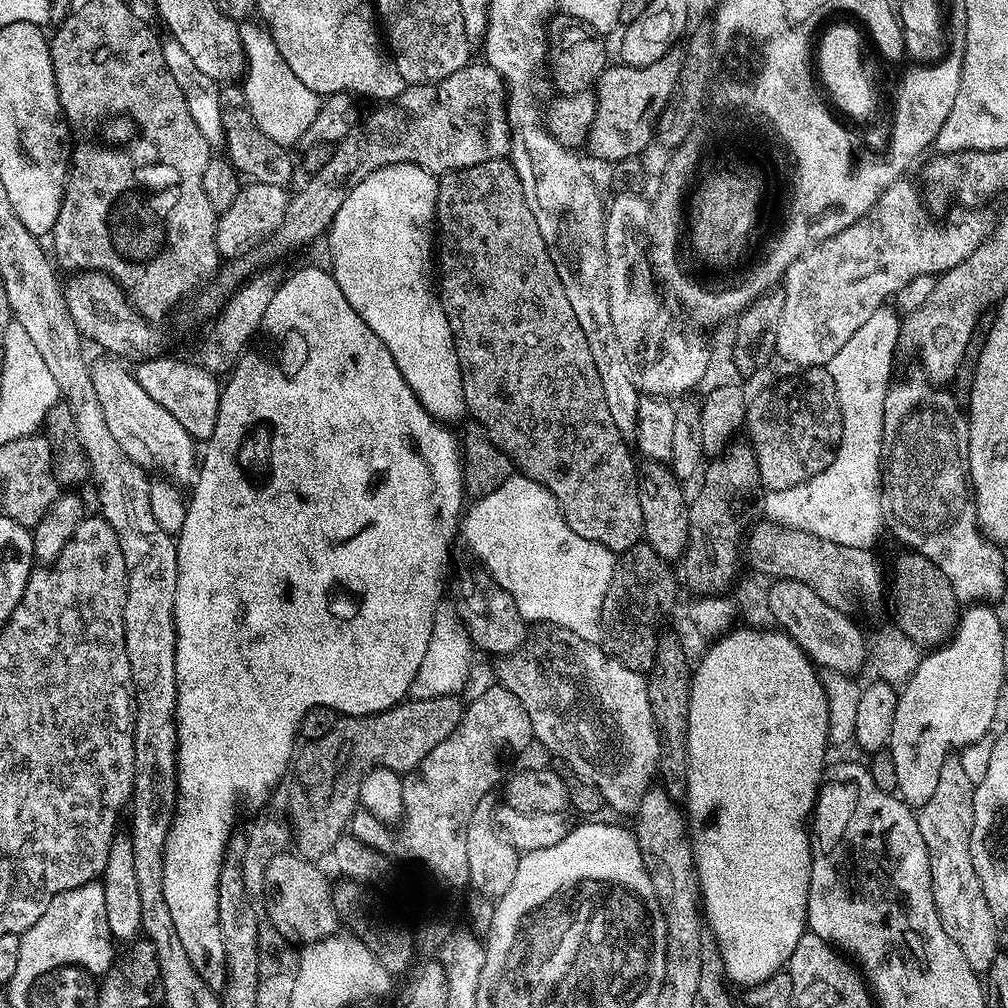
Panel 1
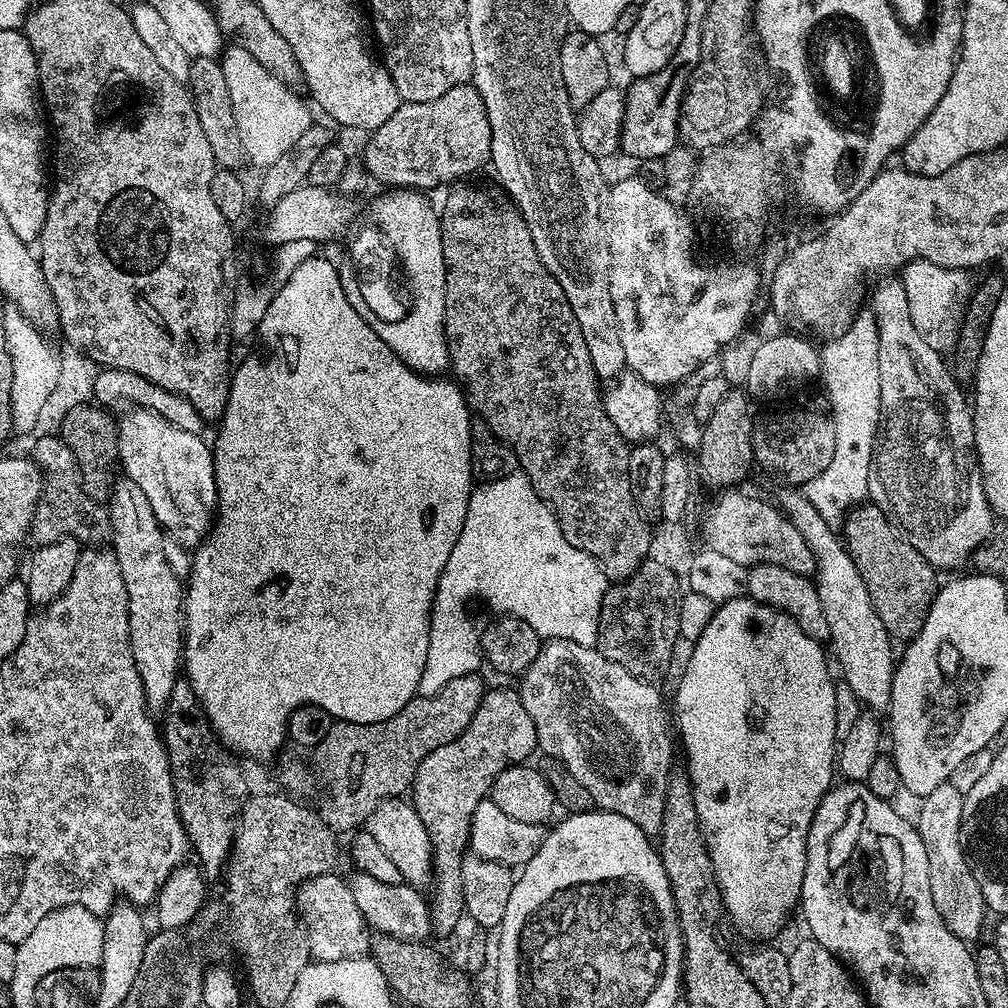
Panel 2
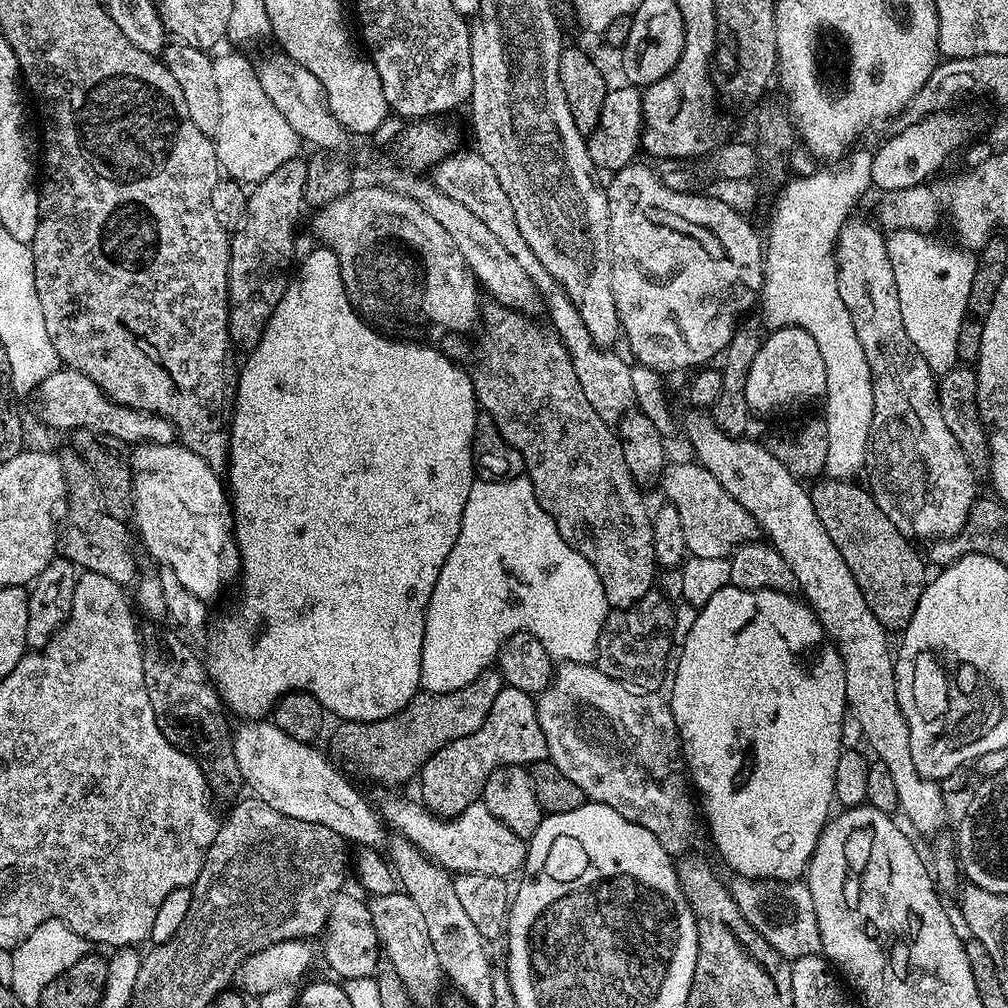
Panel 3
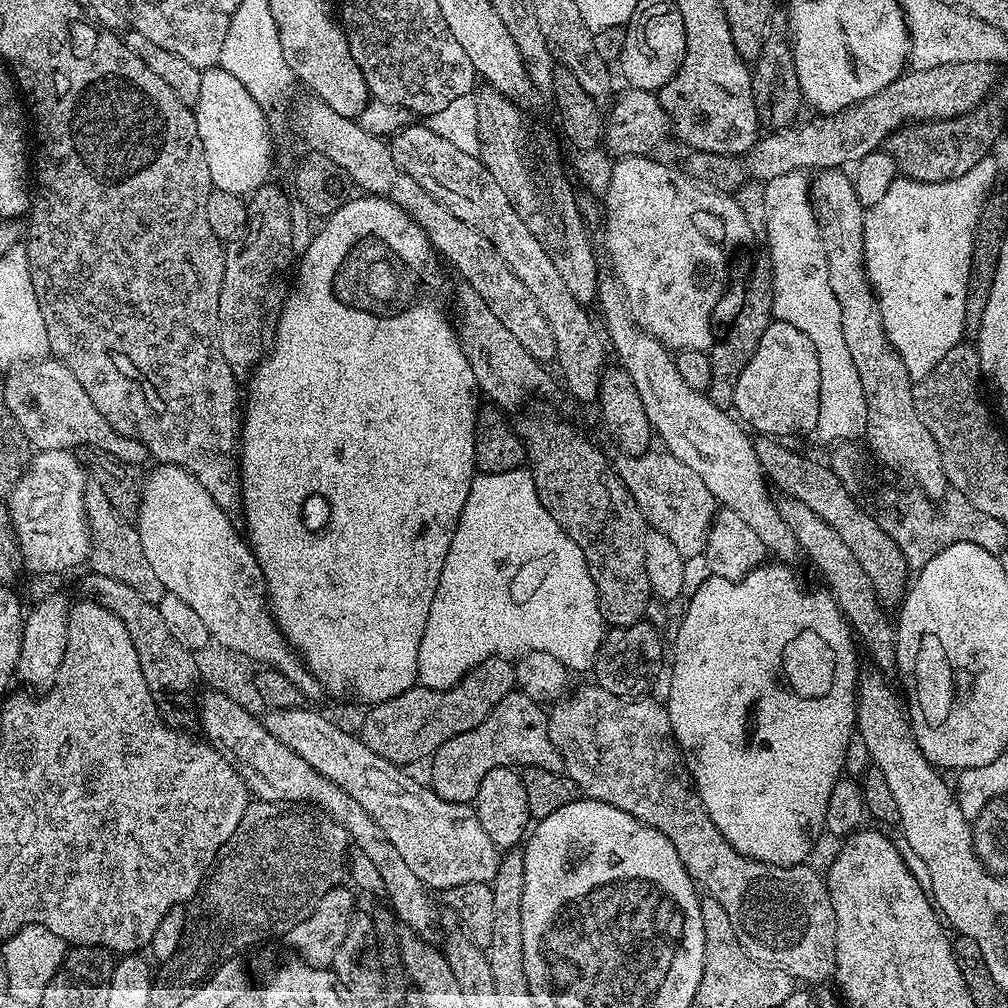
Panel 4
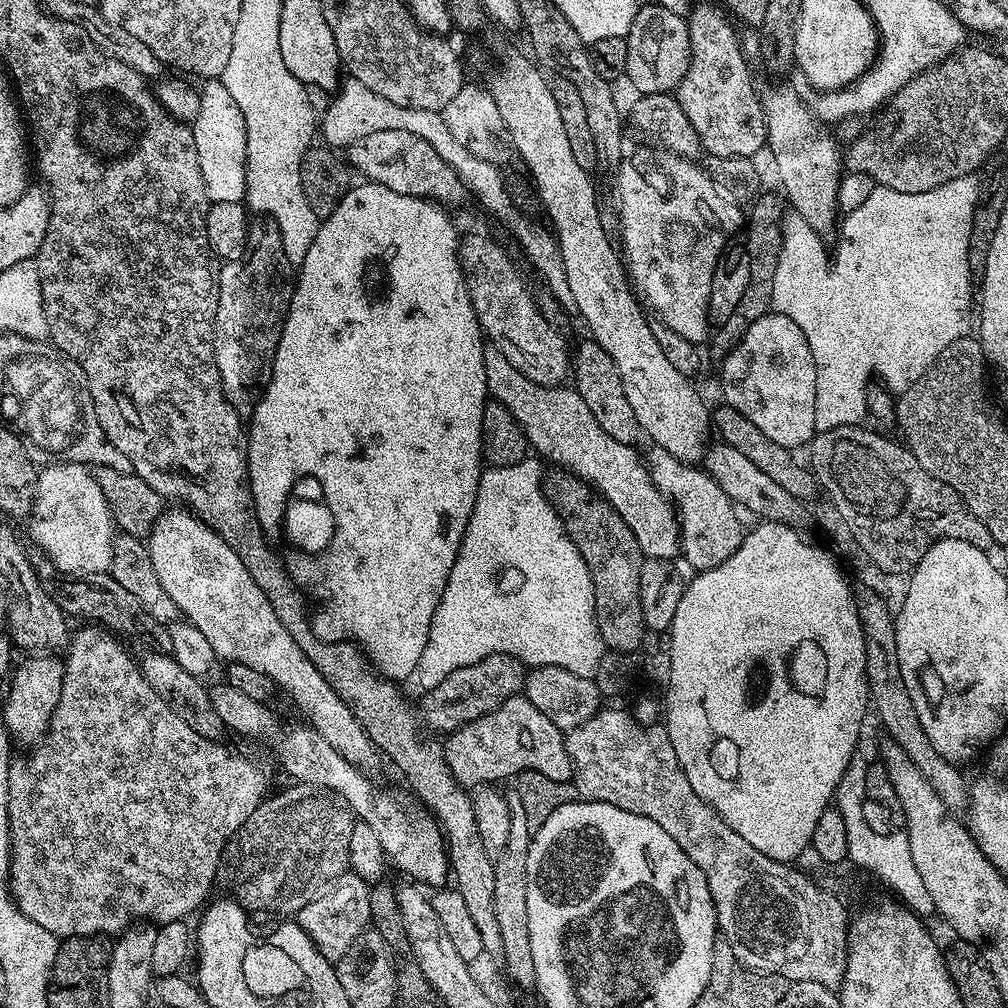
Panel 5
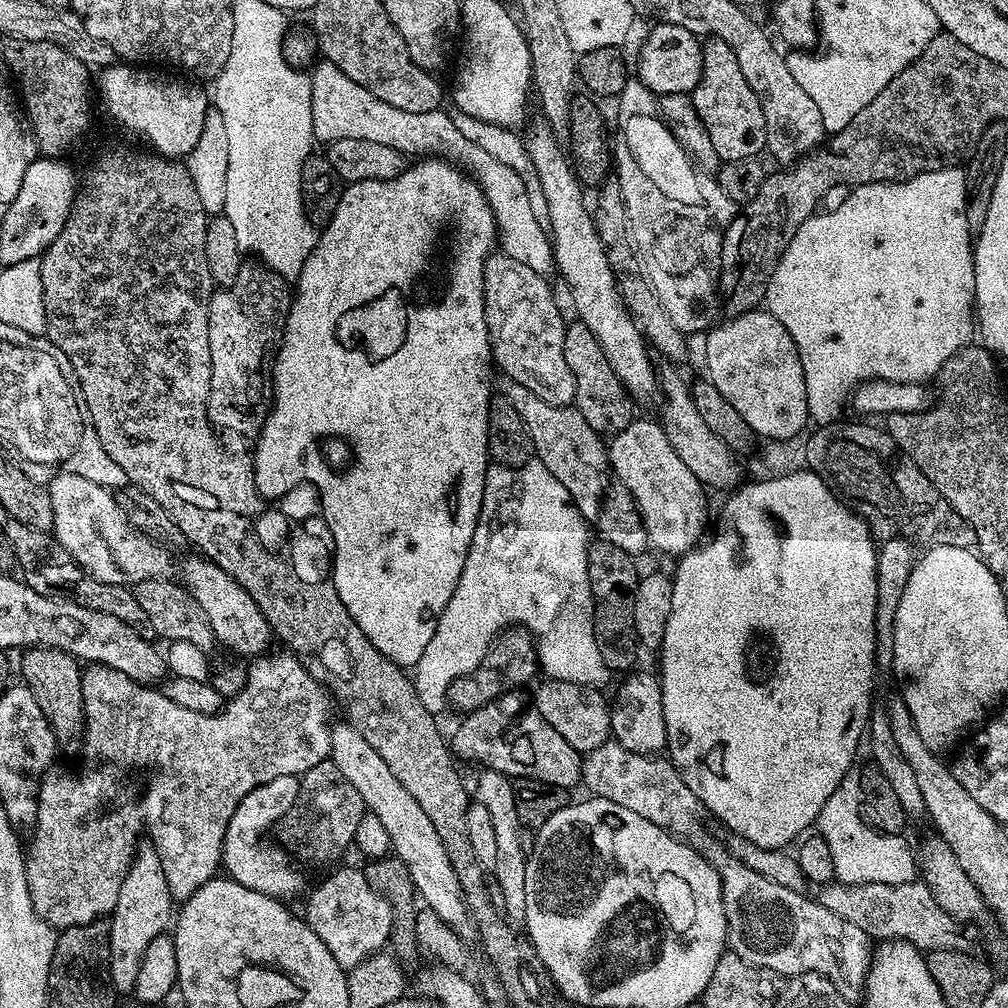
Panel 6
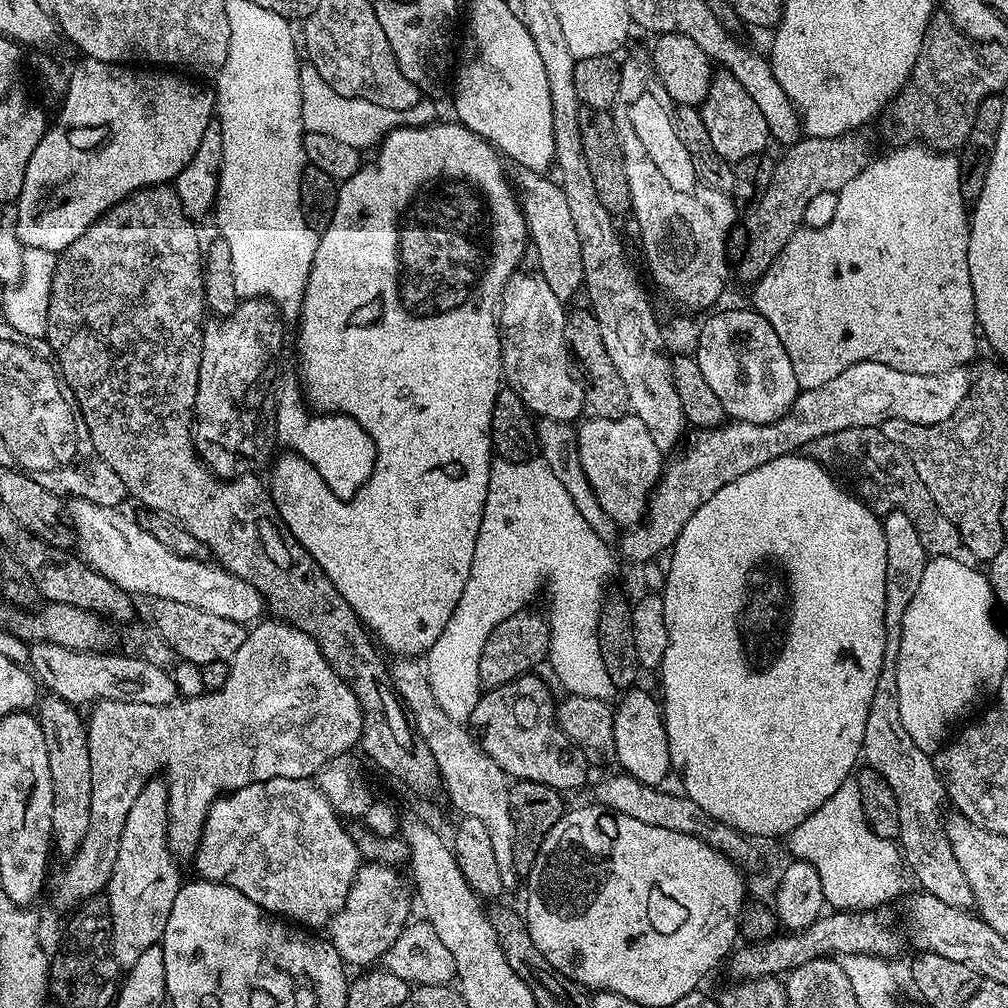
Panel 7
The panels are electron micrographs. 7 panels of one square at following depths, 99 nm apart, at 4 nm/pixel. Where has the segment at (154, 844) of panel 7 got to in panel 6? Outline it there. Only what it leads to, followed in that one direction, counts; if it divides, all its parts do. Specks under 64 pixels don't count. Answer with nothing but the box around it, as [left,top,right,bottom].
[110,843,174,993]

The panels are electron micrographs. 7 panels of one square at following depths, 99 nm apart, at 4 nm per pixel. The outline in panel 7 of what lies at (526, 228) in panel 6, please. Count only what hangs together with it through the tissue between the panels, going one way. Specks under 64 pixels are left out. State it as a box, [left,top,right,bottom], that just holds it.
[302,63,438,150]

